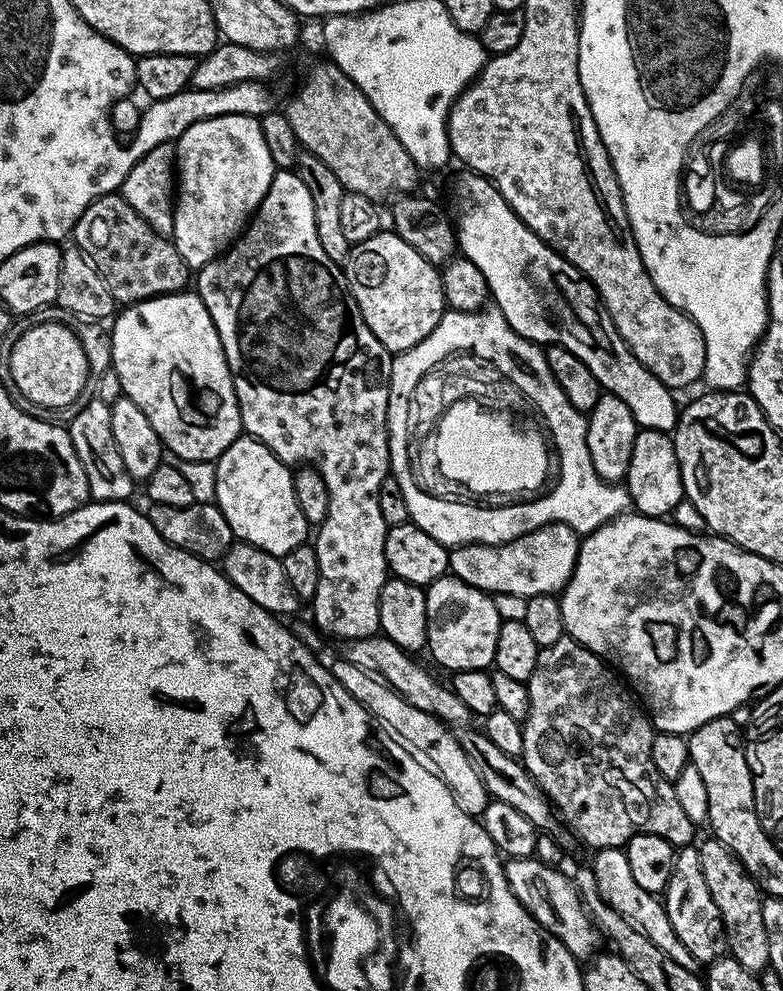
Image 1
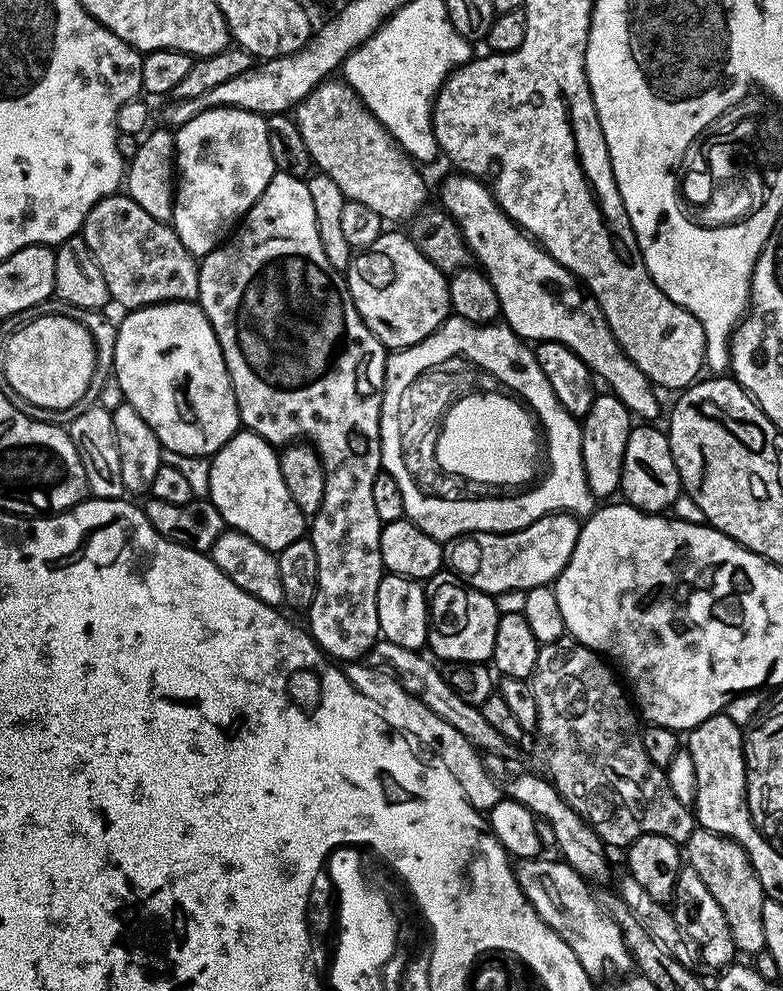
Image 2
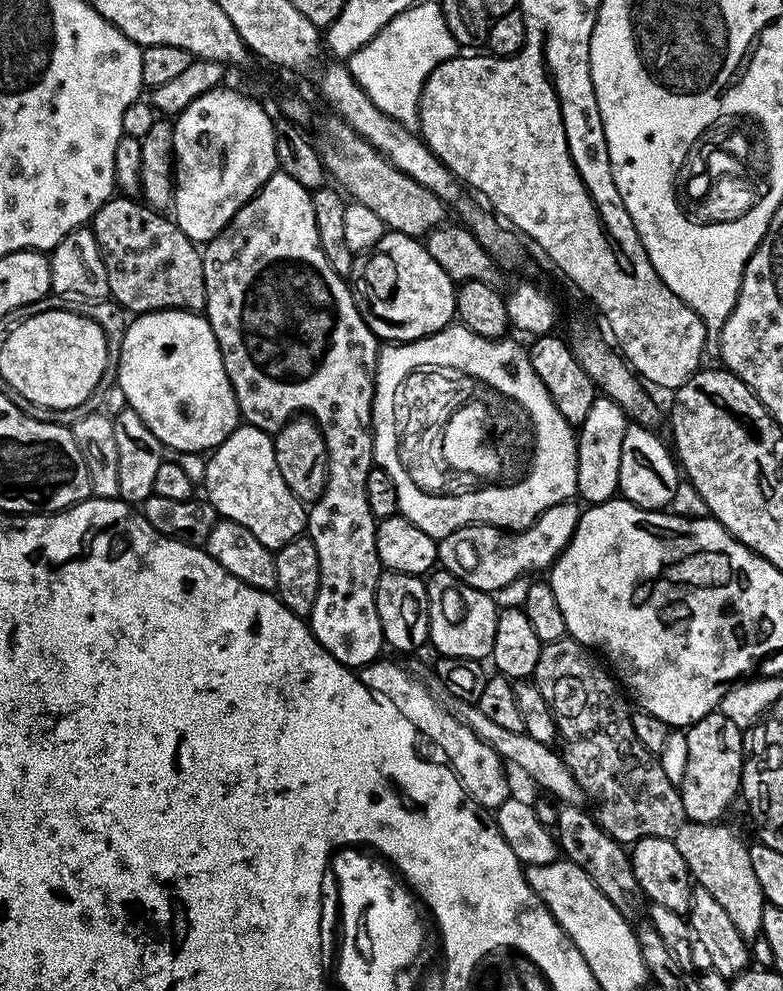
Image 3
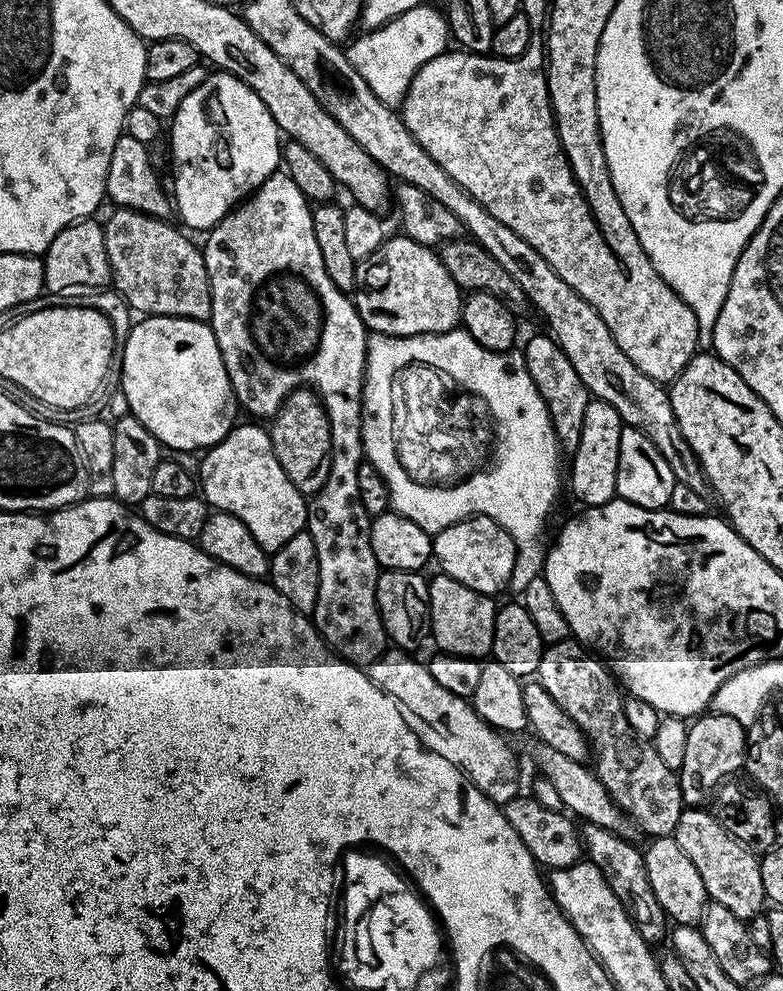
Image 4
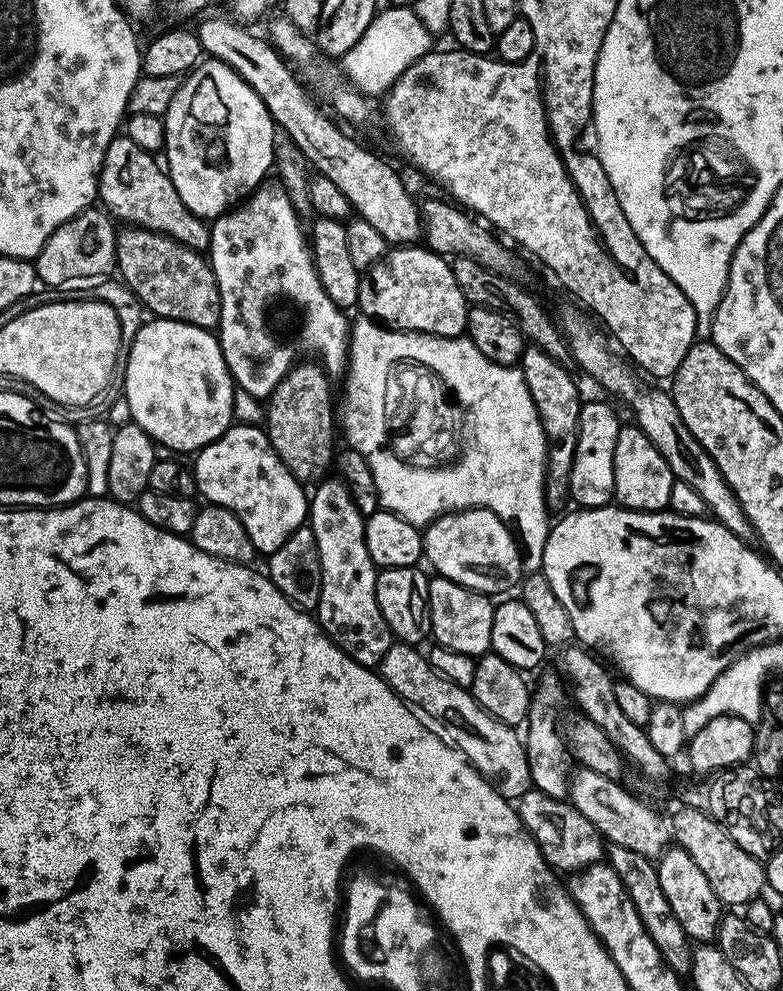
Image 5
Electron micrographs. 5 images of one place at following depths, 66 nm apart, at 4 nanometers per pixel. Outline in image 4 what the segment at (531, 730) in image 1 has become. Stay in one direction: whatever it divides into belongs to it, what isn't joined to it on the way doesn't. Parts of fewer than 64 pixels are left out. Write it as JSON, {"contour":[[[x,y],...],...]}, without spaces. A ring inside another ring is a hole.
{"contour":[[[569,638],[545,647],[538,679],[546,694],[550,694],[550,698],[554,698],[554,702],[558,702],[562,710],[566,710],[568,717],[587,736],[594,760],[596,756],[596,764],[594,763],[596,777],[600,779],[602,786],[606,786],[606,790],[612,793],[612,801],[618,805],[620,811],[635,821],[639,831],[641,828],[642,831],[649,832],[649,837],[673,835],[678,826],[678,818],[686,807],[680,789],[680,777],[670,766],[666,766],[666,762],[662,762],[662,758],[658,758],[655,746],[638,734],[634,734],[634,730],[630,730],[630,722],[626,722],[624,709],[625,697],[620,696],[621,685],[606,667],[605,661],[593,655],[585,645]]]}

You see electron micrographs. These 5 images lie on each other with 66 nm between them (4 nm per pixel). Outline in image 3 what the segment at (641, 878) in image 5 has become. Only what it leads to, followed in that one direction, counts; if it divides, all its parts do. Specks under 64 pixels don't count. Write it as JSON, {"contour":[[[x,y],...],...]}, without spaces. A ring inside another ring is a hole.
{"contour":[[[560,804],[554,812],[554,828],[558,833],[558,843],[563,855],[567,859],[574,861],[582,870],[590,874],[590,878],[614,902],[614,906],[630,922],[636,922],[645,915],[646,900],[640,891],[636,881],[636,871],[632,865],[632,857],[629,849],[625,845],[619,844],[600,825],[599,820],[591,811],[583,812],[580,804]],[[560,831],[560,832],[559,832]],[[645,904],[645,908],[644,908]],[[640,916],[640,917],[639,917]]]}

